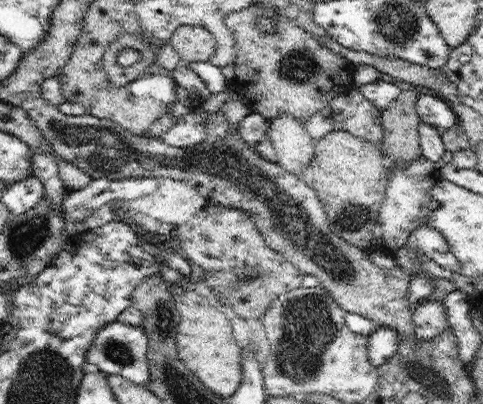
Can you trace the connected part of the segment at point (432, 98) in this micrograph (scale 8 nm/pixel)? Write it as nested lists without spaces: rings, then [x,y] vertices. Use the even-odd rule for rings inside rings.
[[[437,93],[421,94],[415,105],[421,125],[429,124],[440,131],[445,131],[458,122],[457,115],[450,104],[443,101]]]

